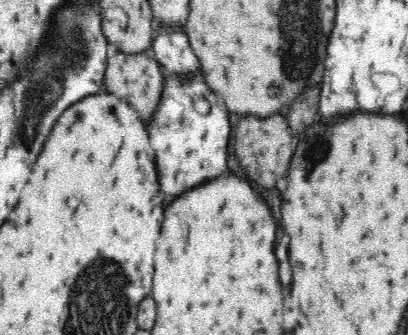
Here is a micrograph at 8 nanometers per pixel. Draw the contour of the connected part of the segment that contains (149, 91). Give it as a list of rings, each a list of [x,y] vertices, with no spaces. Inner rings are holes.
[[[111,51],[108,54],[107,68],[104,74],[103,87],[110,95],[123,99],[136,110],[140,119],[148,124],[159,106],[160,95],[164,89],[165,74],[161,65],[150,52],[138,55],[126,55],[121,51]]]

